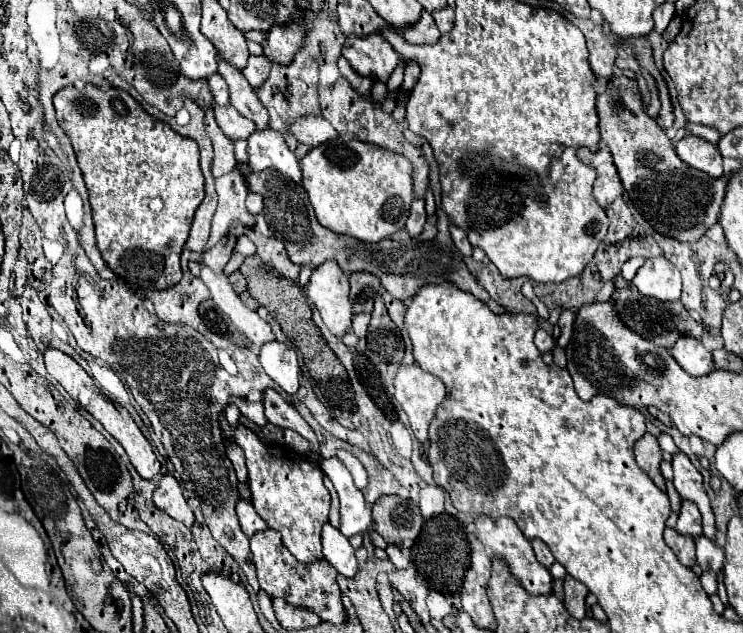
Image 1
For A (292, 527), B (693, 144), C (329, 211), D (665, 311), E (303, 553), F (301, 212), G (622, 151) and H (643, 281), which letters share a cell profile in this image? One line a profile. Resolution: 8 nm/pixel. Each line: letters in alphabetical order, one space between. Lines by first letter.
A E
B
C
D
F
G
H

